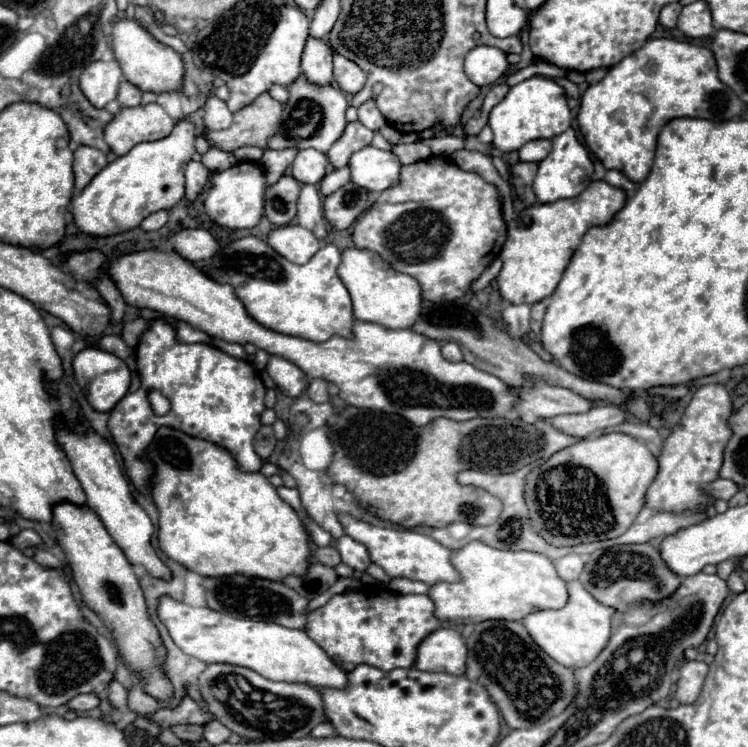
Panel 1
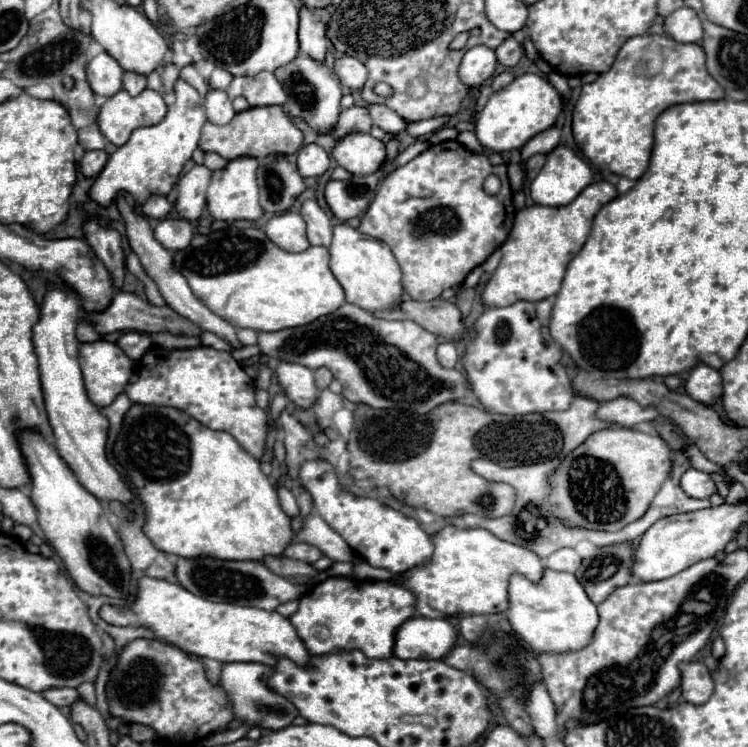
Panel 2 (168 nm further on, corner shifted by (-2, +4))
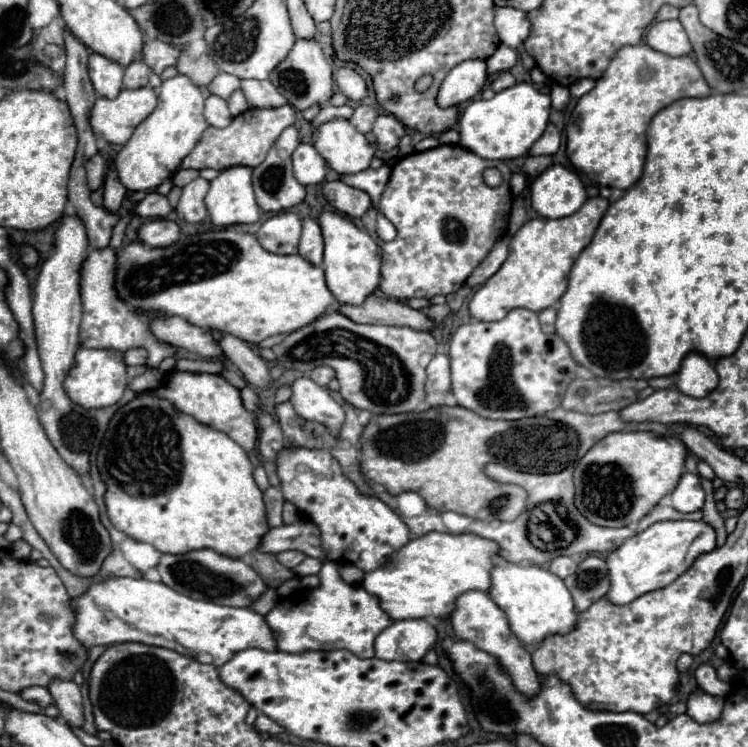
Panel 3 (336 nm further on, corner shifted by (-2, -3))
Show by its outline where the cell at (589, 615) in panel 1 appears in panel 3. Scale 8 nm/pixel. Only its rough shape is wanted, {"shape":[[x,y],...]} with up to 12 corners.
{"shape":[[502,563],[490,599],[524,645],[576,627],[564,581]]}

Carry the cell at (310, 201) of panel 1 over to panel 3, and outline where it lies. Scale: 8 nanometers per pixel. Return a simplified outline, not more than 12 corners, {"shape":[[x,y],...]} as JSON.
{"shape":[[312,217],[302,227],[298,255],[320,267],[324,241]]}

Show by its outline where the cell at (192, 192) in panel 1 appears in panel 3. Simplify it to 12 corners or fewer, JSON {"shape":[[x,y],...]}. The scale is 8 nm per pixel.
{"shape":[[198,177],[182,189],[180,219],[198,223],[208,215],[210,183]]}

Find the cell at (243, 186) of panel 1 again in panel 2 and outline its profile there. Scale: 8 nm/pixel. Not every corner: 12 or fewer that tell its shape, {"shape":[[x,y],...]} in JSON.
{"shape":[[258,158],[212,174],[208,212],[226,222],[258,220]]}

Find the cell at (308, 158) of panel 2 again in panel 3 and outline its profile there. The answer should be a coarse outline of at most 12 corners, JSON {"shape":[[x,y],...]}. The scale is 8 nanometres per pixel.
{"shape":[[310,143],[292,153],[294,177],[316,185],[326,177],[326,161]]}

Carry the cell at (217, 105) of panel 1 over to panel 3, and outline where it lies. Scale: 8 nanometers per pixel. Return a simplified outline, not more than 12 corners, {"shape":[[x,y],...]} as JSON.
{"shape":[[208,95],[204,119],[212,127],[228,127],[232,121],[228,103]]}

